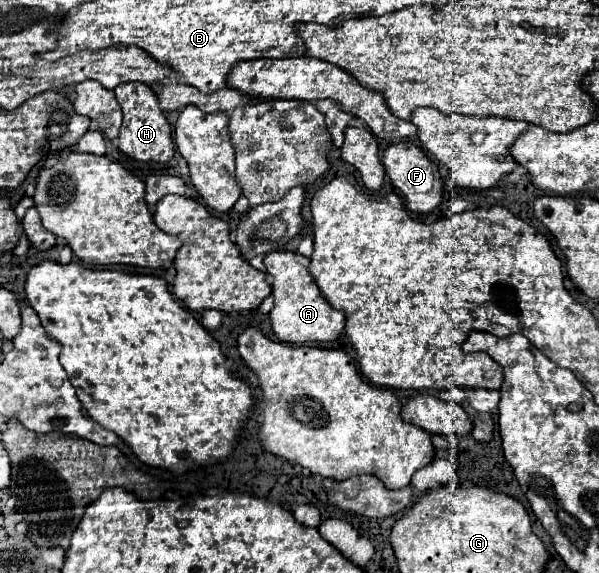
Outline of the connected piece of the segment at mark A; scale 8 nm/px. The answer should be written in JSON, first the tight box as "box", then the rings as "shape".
{"box":[263,251,345,343],"shape":[[[271,251],[265,255],[263,263],[267,267],[267,275],[271,277],[275,307],[269,313],[273,331],[281,341],[287,343],[309,343],[309,341],[335,341],[345,327],[345,313],[333,309],[313,277],[307,271],[309,257],[303,257],[293,251]]]}

